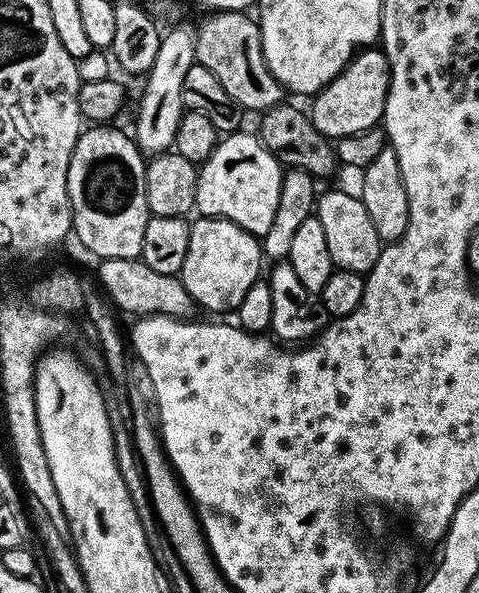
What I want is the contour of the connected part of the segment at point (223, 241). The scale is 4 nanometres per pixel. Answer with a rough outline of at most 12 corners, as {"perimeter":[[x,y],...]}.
{"perimeter":[[191,221],[177,276],[196,306],[238,310],[265,264],[260,238]]}

